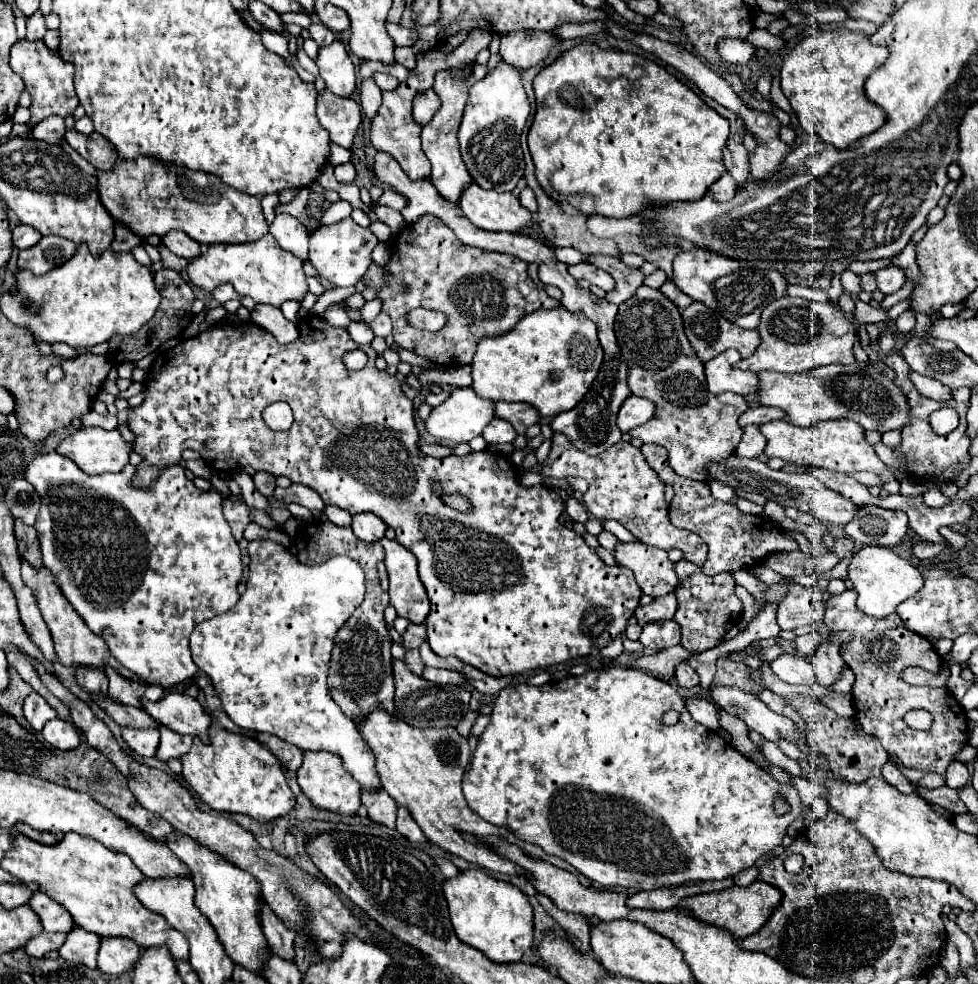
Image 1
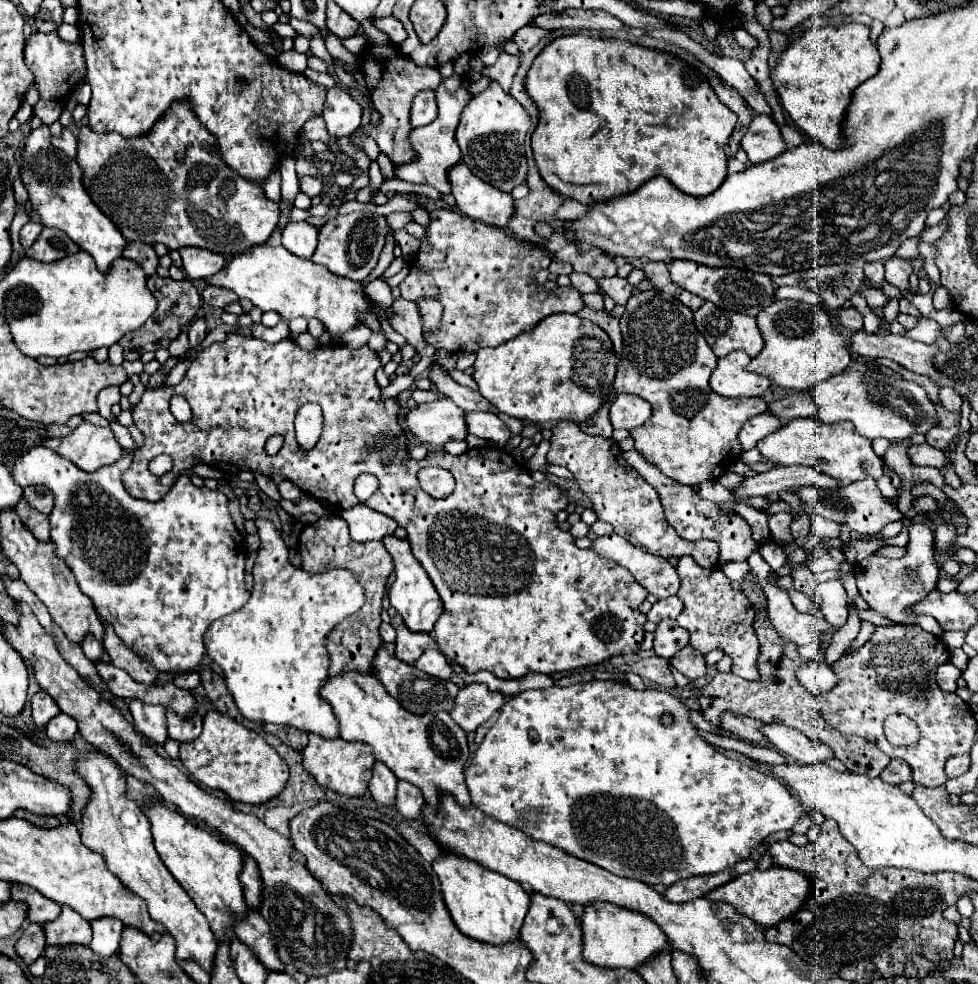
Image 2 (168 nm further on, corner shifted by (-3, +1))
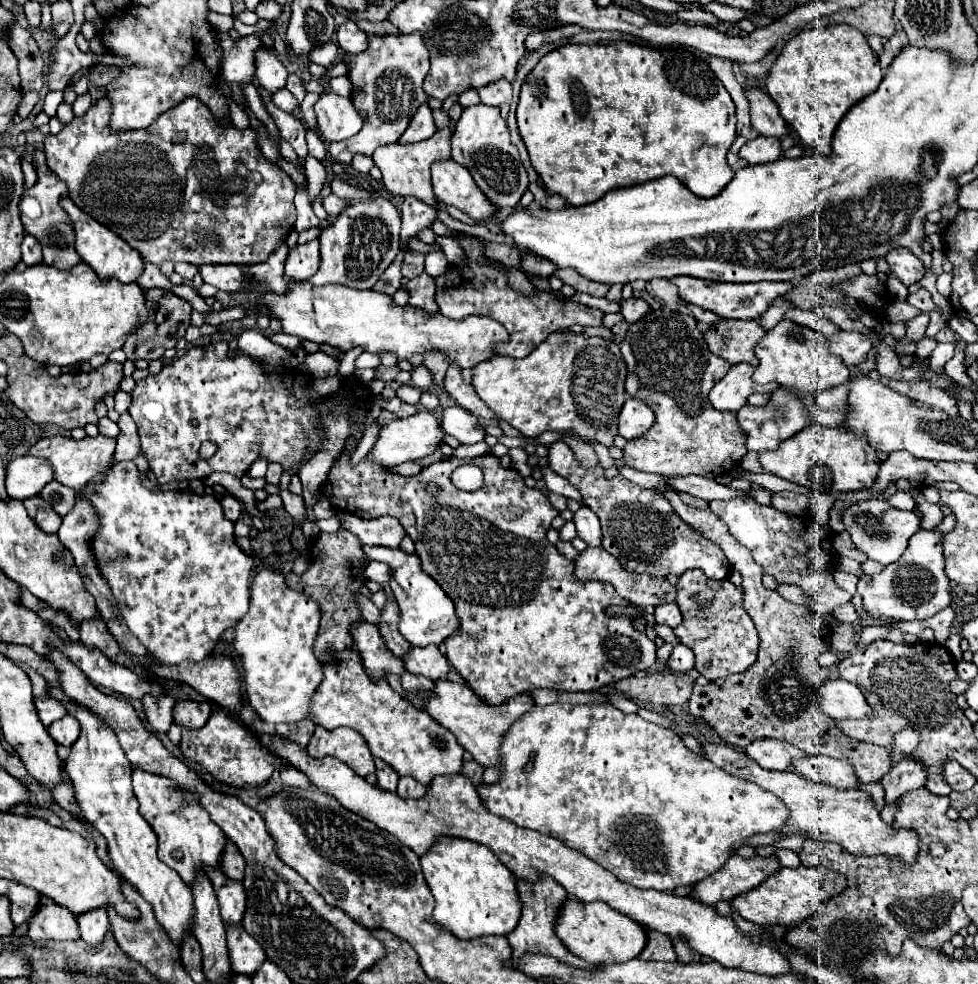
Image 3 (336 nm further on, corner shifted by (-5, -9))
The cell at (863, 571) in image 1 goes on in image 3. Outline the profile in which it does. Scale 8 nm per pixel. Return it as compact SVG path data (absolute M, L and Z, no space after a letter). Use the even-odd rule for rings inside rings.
M919 529L899 561L887 565L877 575L863 575L857 585L857 593L863 600L863 608L871 615L885 616L897 621L929 619L941 609L951 605L949 579L945 575L941 533Z

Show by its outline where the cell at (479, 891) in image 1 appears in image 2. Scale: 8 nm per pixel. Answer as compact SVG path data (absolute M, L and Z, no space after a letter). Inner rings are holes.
M443 851L433 861L433 871L441 881L441 895L451 919L461 933L483 943L501 945L519 939L519 929L529 909L529 893L517 881L511 881L467 857Z

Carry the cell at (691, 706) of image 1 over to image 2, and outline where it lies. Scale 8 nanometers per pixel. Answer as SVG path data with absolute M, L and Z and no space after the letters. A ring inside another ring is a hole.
M725 713L721 717L721 725L723 725L723 729L731 731L733 735L737 735L739 739L743 739L747 743L761 745L761 747L769 745L767 737L761 733L761 727L765 723L761 723L757 719L749 719L749 717L739 717L739 715L733 715L733 713Z

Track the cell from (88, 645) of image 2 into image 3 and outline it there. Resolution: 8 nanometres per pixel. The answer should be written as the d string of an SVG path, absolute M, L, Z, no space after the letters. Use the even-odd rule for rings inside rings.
M93 619L85 625L79 627L81 633L81 643L89 649L99 649L109 661L115 661L119 655L119 647L117 643L113 643L113 639L109 639L109 633L105 631L105 627L101 627L101 619Z

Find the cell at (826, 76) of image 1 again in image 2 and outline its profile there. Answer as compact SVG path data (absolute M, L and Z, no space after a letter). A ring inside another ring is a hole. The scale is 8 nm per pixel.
M839 23L807 29L801 37L789 43L769 75L781 105L793 123L823 147L837 149L843 143L841 123L853 89L877 71L879 53L869 39L869 27L861 23Z

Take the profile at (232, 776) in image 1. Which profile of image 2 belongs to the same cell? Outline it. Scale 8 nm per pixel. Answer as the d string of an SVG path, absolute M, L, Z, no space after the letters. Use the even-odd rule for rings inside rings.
M215 709L203 717L201 735L195 741L181 745L179 759L199 783L211 789L221 789L231 799L251 805L261 805L277 797L289 779L285 761L257 731L243 727Z

